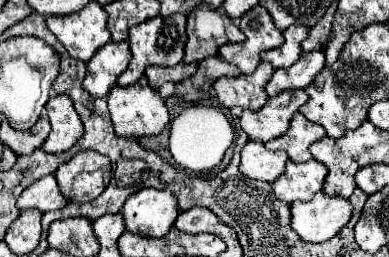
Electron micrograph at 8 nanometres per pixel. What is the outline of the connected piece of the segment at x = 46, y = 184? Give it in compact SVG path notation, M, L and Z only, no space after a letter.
M43 176L41 180L33 182L17 200L19 210L29 210L37 208L41 212L49 210L61 210L67 204L65 196L59 190L59 184L55 176Z

